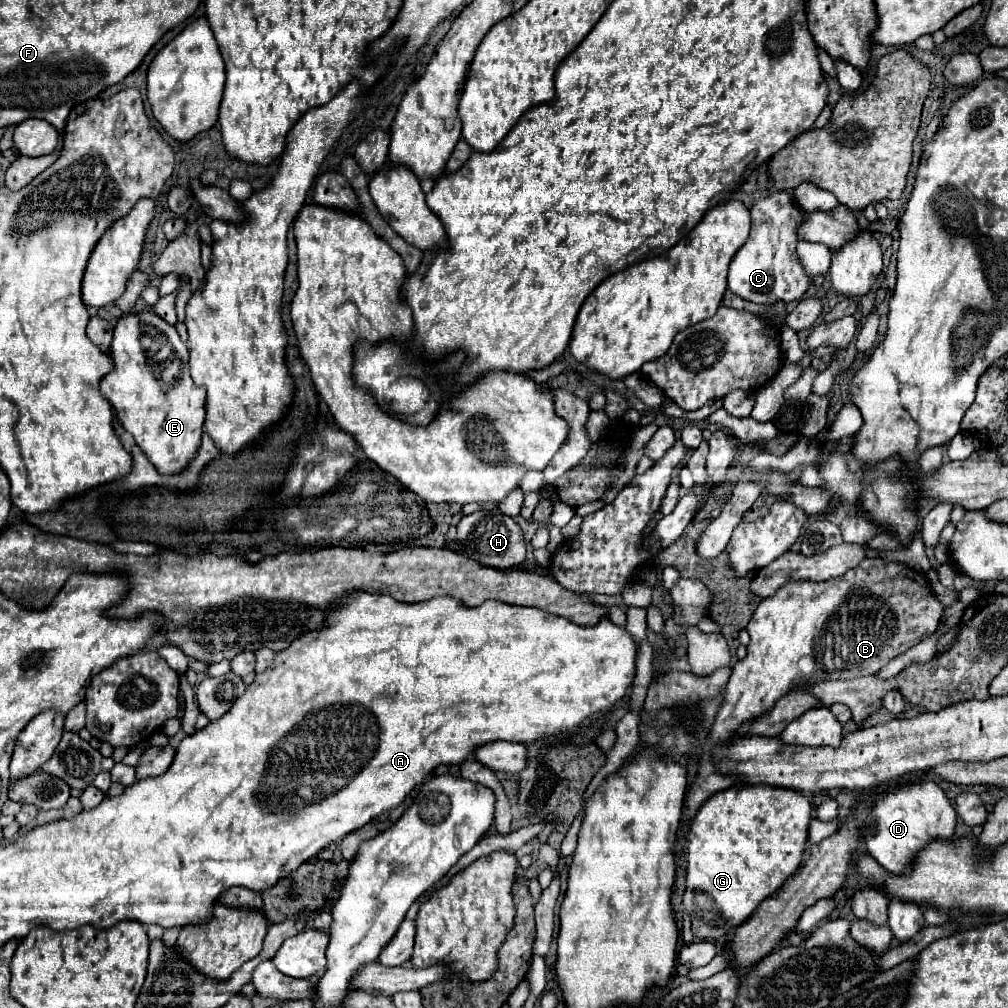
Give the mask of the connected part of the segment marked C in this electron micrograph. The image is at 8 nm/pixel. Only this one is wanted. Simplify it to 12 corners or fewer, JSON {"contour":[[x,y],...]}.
{"contour":[[786,190],[750,208],[728,288],[754,304],[810,288],[796,252],[802,212]]}

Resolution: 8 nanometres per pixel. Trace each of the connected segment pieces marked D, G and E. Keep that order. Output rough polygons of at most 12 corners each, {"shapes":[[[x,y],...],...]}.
{"shapes":[[[932,780],[878,794],[868,852],[892,874],[954,838],[952,802]],[[732,786],[688,834],[696,938],[744,924],[796,874],[810,802]],[[154,312],[122,316],[102,394],[162,476],[198,454],[206,390],[164,390],[164,346]]]}

